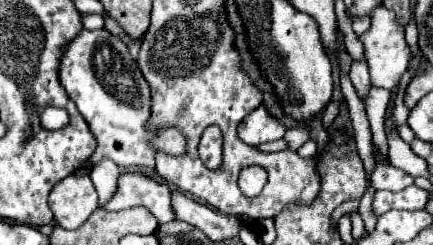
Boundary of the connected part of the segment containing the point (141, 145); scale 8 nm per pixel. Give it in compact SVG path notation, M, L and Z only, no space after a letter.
M83 30L77 34L61 60L59 80L97 138L97 150L91 156L91 164L109 158L123 170L131 166L155 170L155 152L165 152L169 156L185 154L187 140L177 128L147 130L151 118L151 88L137 62L133 78L133 56L119 36L113 36L107 30Z

